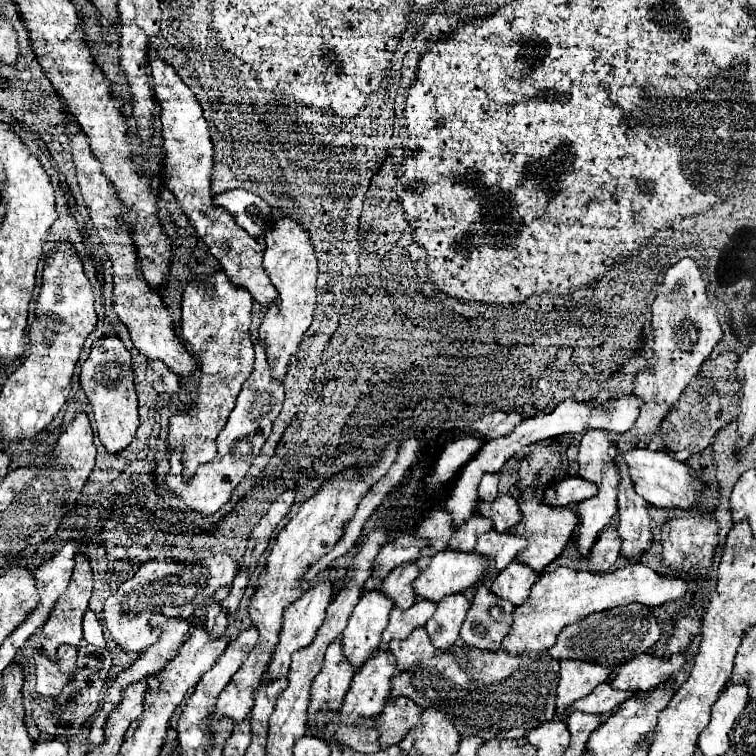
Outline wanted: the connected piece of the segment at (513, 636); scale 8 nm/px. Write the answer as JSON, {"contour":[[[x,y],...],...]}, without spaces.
{"contour":[[[628,563],[614,573],[592,575],[588,571],[572,571],[568,567],[556,567],[536,581],[526,603],[514,609],[514,625],[510,635],[504,639],[502,649],[508,653],[524,651],[544,651],[556,643],[558,633],[568,627],[568,623],[578,623],[580,619],[600,613],[612,607],[622,607],[628,603],[642,603],[648,607],[658,607],[666,601],[684,597],[688,585],[684,579],[670,579],[654,573],[642,563]]]}

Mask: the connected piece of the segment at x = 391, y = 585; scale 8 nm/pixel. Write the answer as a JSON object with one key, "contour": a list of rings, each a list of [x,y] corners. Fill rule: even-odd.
{"contour":[[[404,563],[396,567],[382,583],[380,591],[394,601],[394,607],[398,609],[408,609],[416,603],[416,595],[412,591],[412,583],[418,577],[420,569],[416,563]]]}

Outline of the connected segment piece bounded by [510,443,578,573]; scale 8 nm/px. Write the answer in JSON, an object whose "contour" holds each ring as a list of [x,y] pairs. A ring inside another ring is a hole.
{"contour":[[[538,443],[534,445],[534,451],[528,459],[520,461],[518,465],[518,479],[520,479],[520,489],[522,489],[522,499],[520,499],[520,511],[522,511],[522,521],[512,527],[512,535],[520,535],[528,541],[528,547],[516,555],[518,563],[528,565],[536,573],[542,573],[556,557],[562,555],[566,549],[568,541],[572,539],[574,527],[578,525],[578,517],[574,511],[568,507],[550,507],[544,503],[544,493],[552,483],[552,473],[560,469],[560,451],[554,443]]]}

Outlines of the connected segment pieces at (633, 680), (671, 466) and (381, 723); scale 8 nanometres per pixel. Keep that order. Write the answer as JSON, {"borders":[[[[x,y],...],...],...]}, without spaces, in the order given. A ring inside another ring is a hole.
{"borders":[[[[678,653],[678,655],[672,655],[670,659],[656,659],[652,655],[640,655],[624,663],[624,667],[620,667],[618,675],[610,683],[612,687],[622,689],[622,691],[624,689],[634,691],[634,693],[652,691],[658,687],[658,683],[668,681],[670,675],[682,669],[686,655],[688,653]]],[[[632,449],[626,453],[620,453],[624,463],[628,465],[628,473],[632,477],[632,483],[636,485],[636,493],[648,499],[654,507],[664,509],[688,509],[696,505],[696,501],[702,495],[704,485],[700,479],[692,473],[692,469],[686,463],[680,463],[672,459],[666,451],[650,451],[650,449]]],[[[398,697],[398,699],[388,699],[382,715],[378,715],[374,721],[380,727],[380,747],[392,747],[398,745],[404,735],[420,723],[422,707],[412,703],[412,699]]]]}

